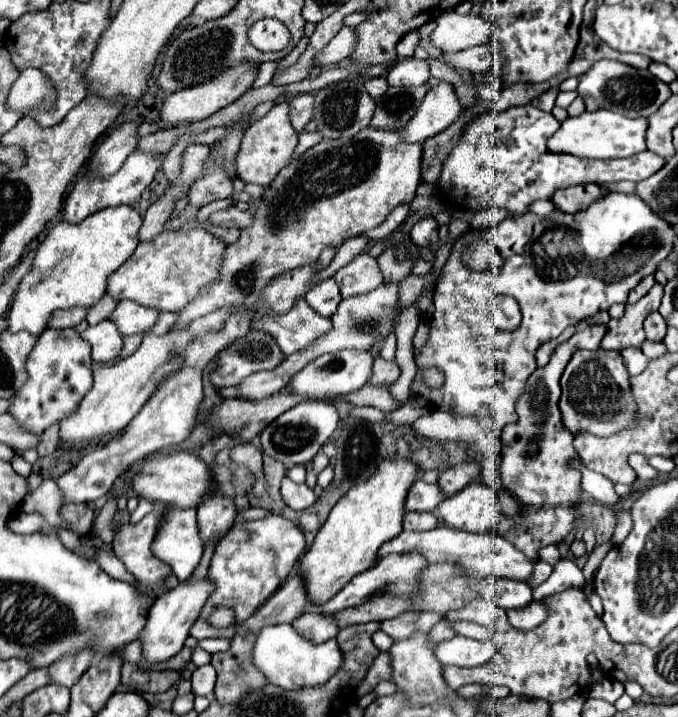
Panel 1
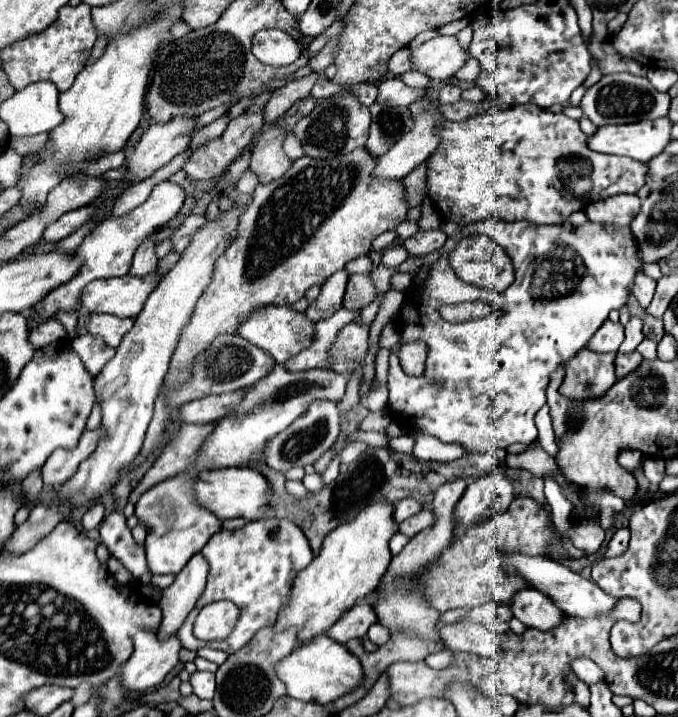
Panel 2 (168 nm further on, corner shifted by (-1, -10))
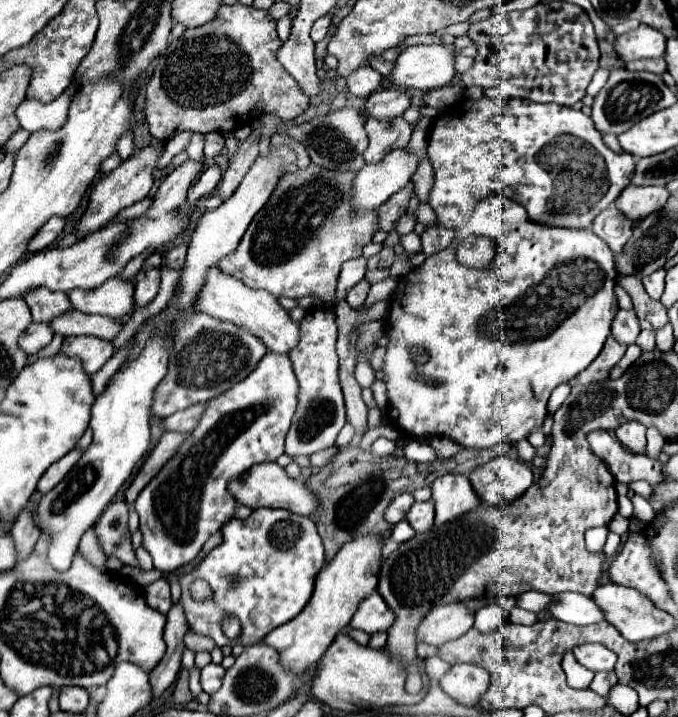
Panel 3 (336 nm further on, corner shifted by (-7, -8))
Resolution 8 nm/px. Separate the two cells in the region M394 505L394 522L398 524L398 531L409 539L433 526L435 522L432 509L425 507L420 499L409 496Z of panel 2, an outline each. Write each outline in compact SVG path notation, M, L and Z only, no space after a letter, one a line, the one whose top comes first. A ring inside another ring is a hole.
M411 496L399 500L397 503L394 503L394 522L398 525L401 524L406 518L411 518L413 515L420 512L425 508L422 501L417 498L411 498Z
M425 507L423 510L420 510L419 513L413 515L411 518L406 518L401 524L398 525L398 531L401 531L401 534L413 538L417 534L420 534L421 531L428 529L433 526L435 522L435 515L430 507Z

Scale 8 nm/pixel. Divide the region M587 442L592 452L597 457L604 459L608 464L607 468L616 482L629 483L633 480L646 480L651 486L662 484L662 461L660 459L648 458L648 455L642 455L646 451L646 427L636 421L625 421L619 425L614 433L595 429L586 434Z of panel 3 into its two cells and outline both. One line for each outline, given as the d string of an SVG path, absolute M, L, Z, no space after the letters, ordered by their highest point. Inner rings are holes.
M625 421L614 430L614 436L633 454L646 451L646 427L636 421Z
M595 429L586 434L587 442L597 457L604 459L616 482L646 480L651 486L662 484L662 461L648 455L633 454L617 440L614 433Z

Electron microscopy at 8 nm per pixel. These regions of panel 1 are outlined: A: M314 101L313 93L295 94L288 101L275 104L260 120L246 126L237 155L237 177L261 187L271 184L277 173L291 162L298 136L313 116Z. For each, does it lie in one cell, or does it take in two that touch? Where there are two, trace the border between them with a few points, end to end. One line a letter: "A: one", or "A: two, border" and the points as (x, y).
A: two, border (288, 100), (288, 118), (291, 126), (299, 133)

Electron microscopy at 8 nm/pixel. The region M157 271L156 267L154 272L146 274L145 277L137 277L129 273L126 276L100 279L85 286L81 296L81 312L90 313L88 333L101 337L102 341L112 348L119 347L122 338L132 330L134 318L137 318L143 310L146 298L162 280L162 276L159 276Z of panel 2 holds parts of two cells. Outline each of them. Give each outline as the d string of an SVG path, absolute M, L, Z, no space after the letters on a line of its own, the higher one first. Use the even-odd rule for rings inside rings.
M156 267L154 272L145 277L129 273L89 283L81 296L81 312L137 318L144 308L146 298L162 280L157 271Z
M90 314L88 318L88 333L102 338L102 341L112 346L119 347L122 338L132 330L135 319L119 317L113 314Z

